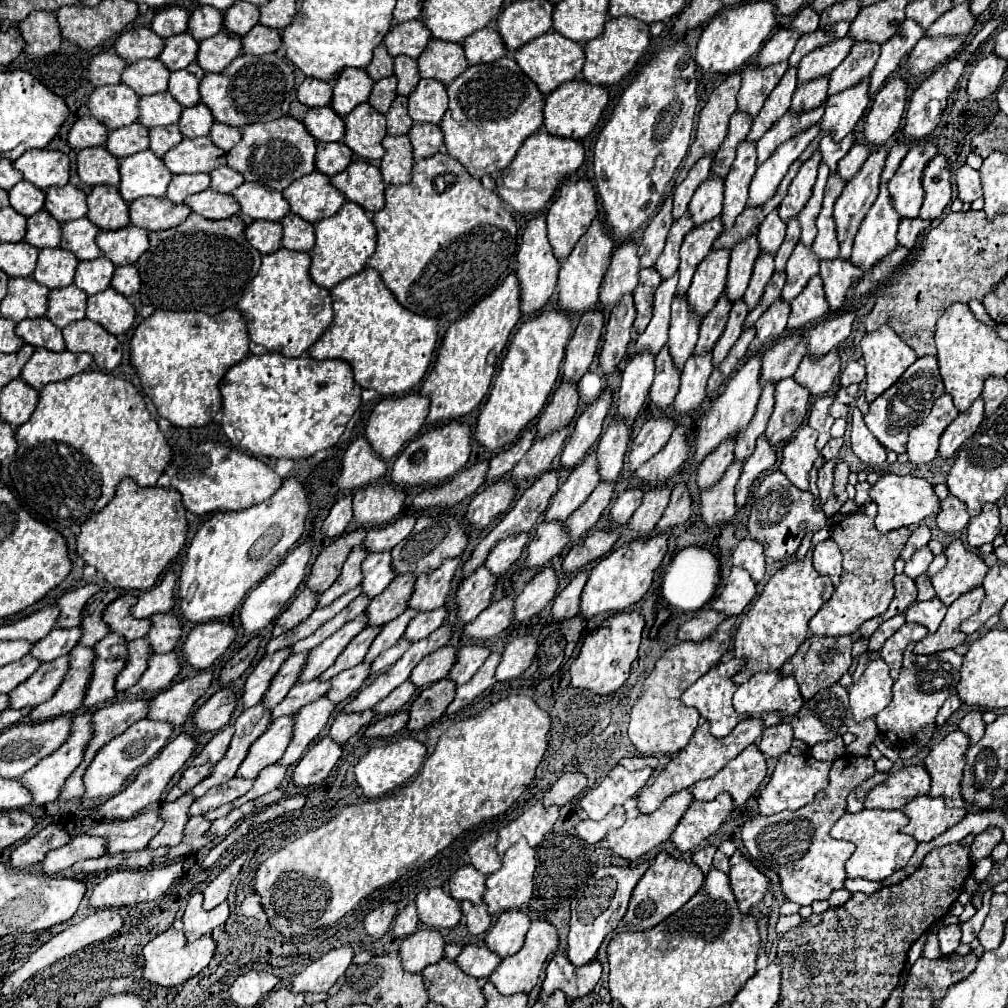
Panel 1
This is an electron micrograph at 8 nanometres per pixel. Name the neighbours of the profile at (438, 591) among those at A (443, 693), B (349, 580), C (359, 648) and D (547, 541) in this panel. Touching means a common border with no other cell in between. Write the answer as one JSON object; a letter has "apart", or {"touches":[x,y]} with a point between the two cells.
{"A":"apart","B":"apart","C":"apart","D":"apart"}

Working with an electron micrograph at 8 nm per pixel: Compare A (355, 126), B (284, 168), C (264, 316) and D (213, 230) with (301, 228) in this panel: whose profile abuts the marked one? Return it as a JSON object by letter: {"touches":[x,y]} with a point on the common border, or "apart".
{"A":"apart","B":"apart","C":{"touches":[294,250]},"D":"apart"}

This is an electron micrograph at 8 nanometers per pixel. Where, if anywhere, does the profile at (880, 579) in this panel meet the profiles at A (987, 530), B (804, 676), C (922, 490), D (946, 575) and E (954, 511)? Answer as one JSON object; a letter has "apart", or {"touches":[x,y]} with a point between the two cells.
{"A":"apart","B":{"touches":[831,635]},"C":{"touches":[877,528]},"D":"apart","E":"apart"}

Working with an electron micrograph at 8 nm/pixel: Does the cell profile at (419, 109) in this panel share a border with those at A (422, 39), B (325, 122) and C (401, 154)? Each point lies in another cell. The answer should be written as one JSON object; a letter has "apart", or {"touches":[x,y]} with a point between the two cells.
{"A":"apart","B":"apart","C":"apart"}

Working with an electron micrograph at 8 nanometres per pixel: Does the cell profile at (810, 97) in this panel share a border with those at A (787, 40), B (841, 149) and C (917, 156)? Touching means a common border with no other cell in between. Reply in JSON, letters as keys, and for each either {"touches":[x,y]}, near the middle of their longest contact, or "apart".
{"A":"apart","B":"apart","C":"apart"}

